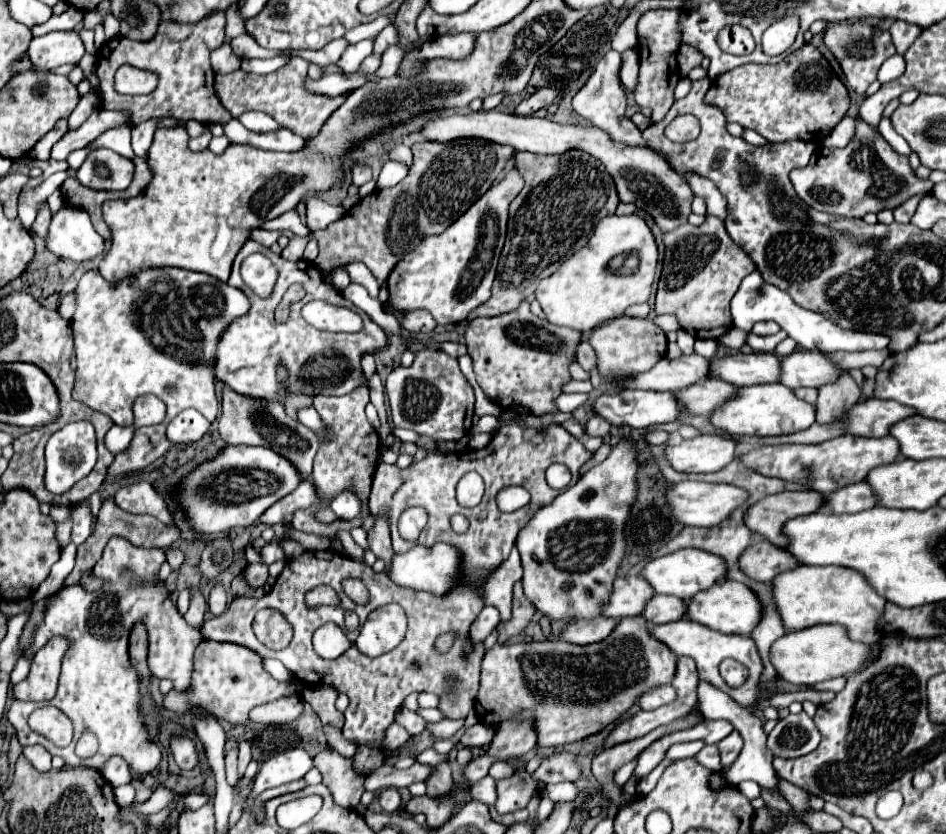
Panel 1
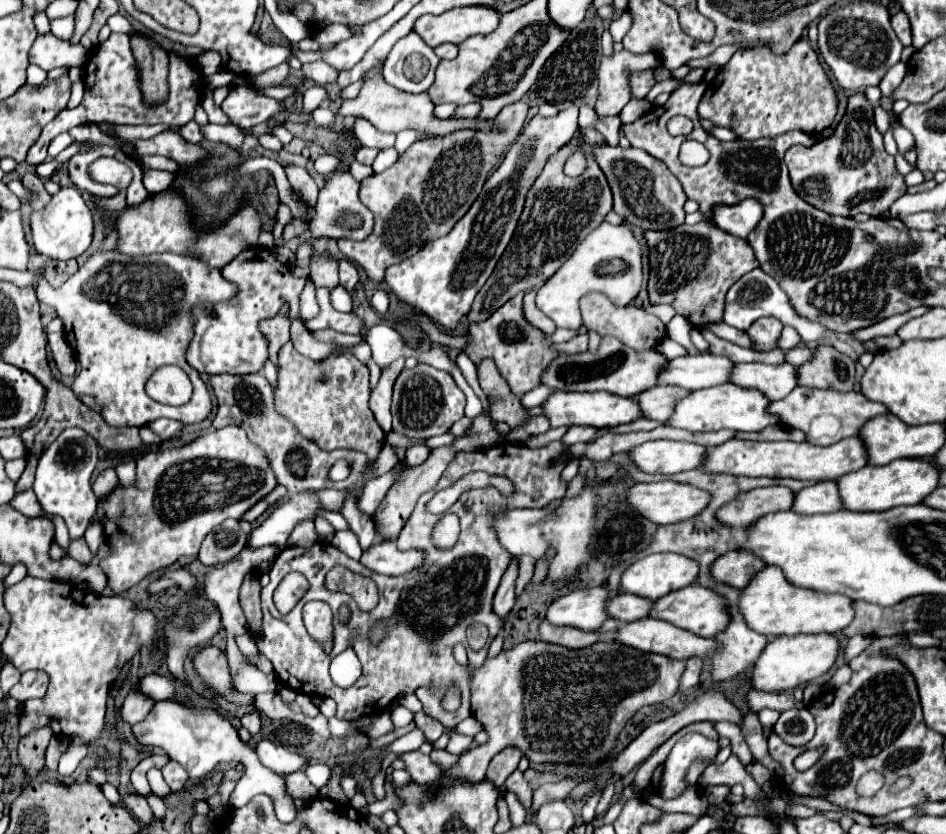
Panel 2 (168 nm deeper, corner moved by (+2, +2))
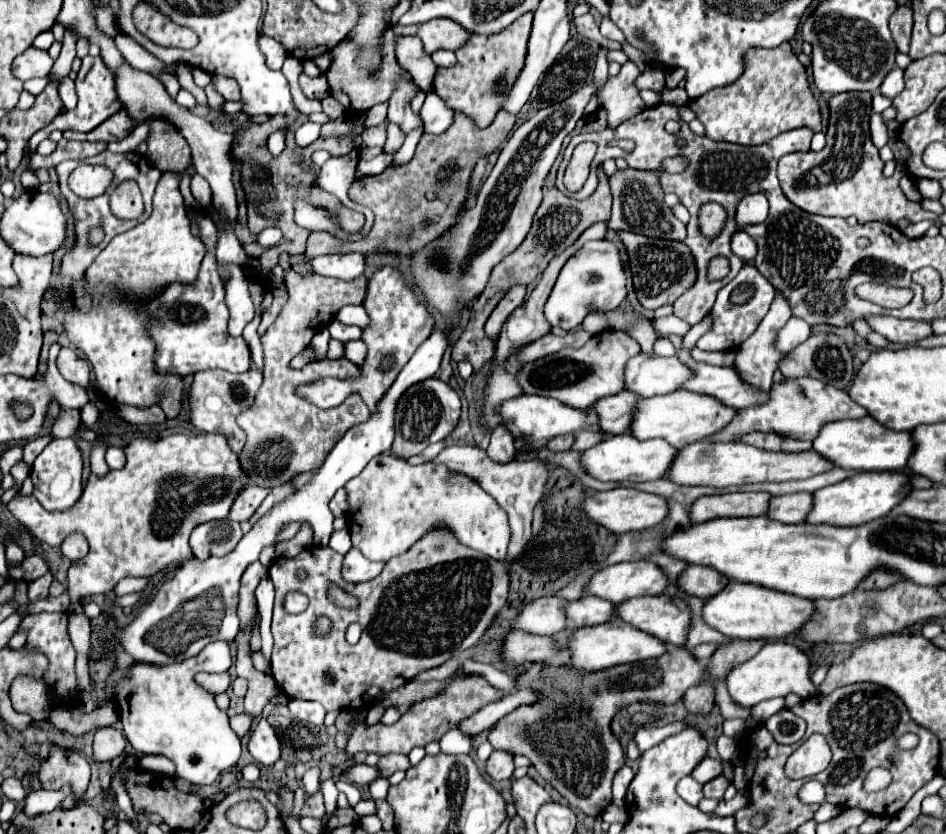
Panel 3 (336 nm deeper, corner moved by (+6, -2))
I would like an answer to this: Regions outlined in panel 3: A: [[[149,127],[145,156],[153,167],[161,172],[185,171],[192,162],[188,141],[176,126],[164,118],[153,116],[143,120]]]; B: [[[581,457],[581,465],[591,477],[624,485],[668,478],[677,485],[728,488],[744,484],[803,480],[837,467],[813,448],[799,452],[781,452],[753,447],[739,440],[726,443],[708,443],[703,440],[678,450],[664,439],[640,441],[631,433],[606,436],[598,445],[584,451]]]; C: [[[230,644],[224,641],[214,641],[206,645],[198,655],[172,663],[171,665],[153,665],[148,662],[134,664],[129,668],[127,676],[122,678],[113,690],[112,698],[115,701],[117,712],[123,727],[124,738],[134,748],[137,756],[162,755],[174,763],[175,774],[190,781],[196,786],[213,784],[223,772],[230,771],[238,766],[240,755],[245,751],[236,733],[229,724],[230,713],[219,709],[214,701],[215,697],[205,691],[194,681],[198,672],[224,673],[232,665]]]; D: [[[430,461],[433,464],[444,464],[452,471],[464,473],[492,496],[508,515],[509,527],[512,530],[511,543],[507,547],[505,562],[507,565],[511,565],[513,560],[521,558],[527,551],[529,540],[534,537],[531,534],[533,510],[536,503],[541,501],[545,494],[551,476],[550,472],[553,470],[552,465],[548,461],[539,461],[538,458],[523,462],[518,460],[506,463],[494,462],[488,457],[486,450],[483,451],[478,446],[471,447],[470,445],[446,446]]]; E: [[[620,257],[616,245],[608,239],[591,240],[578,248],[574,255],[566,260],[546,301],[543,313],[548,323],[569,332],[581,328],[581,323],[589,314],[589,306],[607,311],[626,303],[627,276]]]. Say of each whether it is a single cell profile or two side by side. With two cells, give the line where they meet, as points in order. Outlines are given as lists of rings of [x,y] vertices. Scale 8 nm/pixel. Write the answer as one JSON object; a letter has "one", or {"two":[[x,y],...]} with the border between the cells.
{"A":"one","B":{"two":[[679,450],[671,462],[667,477]]},"C":"one","D":"one","E":"one"}

